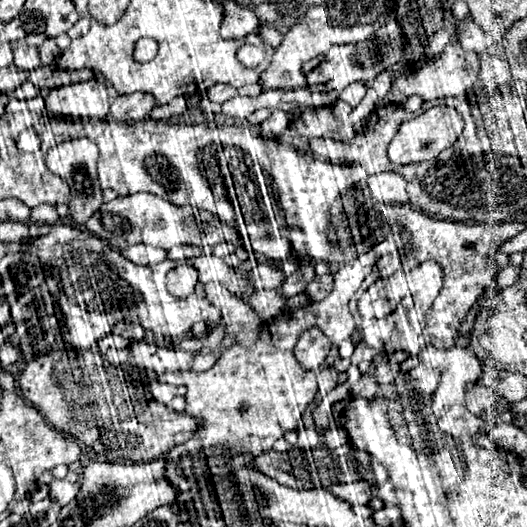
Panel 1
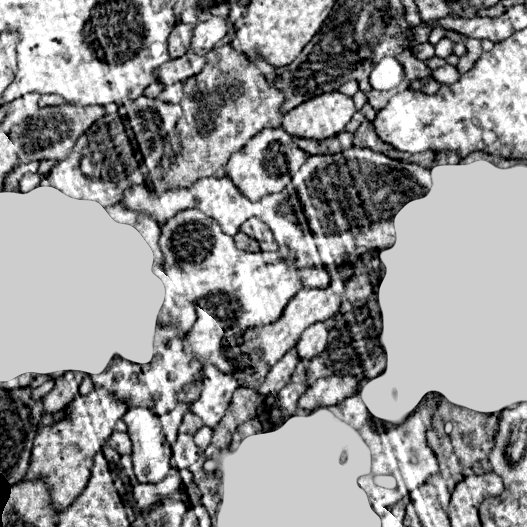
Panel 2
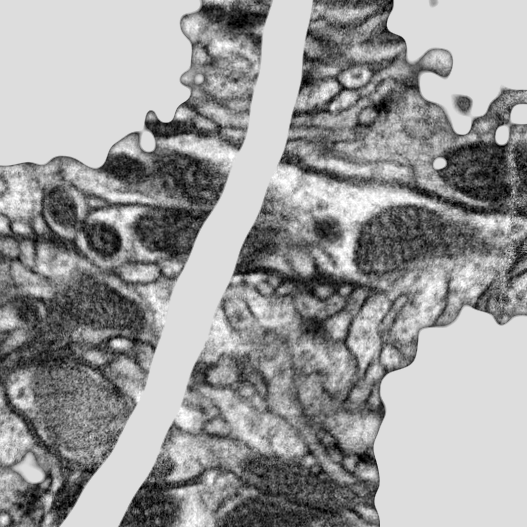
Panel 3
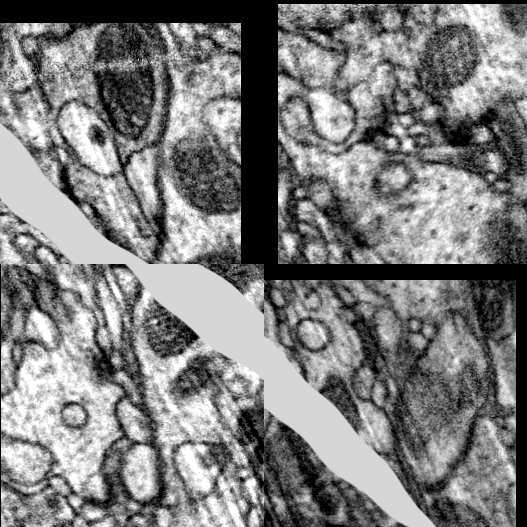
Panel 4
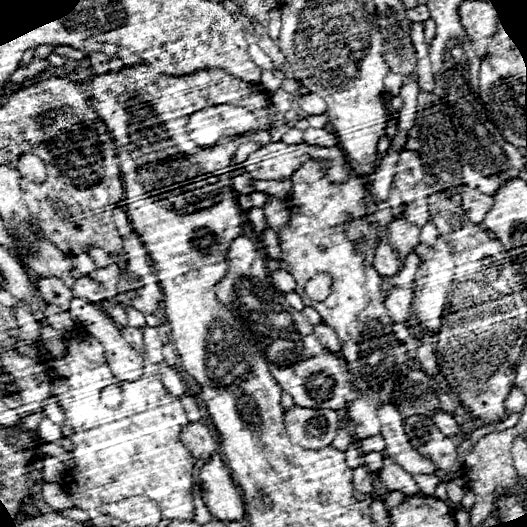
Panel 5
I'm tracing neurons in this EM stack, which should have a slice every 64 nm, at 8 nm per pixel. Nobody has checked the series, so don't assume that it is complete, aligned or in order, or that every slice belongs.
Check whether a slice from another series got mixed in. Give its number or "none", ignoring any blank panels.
2

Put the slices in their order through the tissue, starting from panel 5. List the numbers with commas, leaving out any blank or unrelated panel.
5, 3, 1, 4

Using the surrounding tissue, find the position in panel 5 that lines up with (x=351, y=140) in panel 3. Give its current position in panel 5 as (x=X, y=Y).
(x=114, y=265)

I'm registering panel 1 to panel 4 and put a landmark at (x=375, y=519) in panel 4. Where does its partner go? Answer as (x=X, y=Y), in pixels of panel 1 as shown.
(x=10, y=344)

